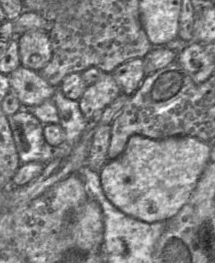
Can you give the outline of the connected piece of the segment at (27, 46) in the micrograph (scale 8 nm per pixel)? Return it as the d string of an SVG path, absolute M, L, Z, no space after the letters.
M29 30L17 37L20 63L34 71L44 68L52 58L52 46L46 30Z

